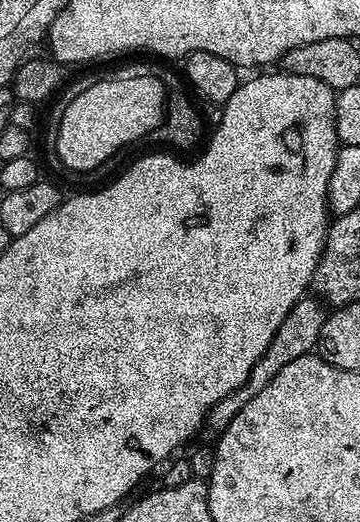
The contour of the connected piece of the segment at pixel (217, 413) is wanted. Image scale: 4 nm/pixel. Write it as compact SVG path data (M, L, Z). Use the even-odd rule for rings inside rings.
M305 295L300 299L289 311L289 315L285 315L285 323L281 323L281 327L277 327L277 335L273 339L273 343L269 343L265 355L261 355L261 359L257 359L247 382L225 399L221 399L221 403L212 407L205 422L206 428L208 430L211 428L212 434L215 435L222 433L229 427L229 423L233 423L233 419L241 411L241 407L245 407L245 403L249 403L249 399L253 399L253 395L257 395L257 391L261 391L261 387L266 387L273 379L273 375L277 375L277 371L289 367L289 363L293 363L293 359L301 359L314 354L319 344L321 327L325 323L327 315L328 310L318 296Z

